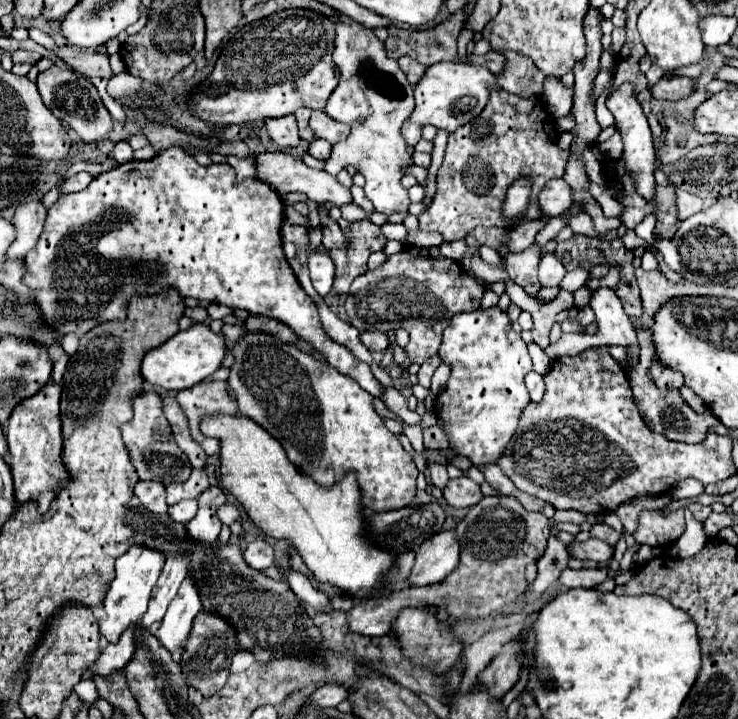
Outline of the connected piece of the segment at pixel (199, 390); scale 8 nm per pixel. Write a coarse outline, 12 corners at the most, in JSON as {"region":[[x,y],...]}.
{"region":[[202,382],[174,394],[206,456],[218,440],[200,434],[202,414],[238,410],[228,382]]}

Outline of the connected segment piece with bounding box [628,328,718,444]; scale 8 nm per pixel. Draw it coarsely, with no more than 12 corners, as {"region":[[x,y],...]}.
{"region":[[638,328],[640,364],[630,368],[634,402],[652,432],[696,444],[718,424],[696,414],[678,390],[648,376],[650,334]]}

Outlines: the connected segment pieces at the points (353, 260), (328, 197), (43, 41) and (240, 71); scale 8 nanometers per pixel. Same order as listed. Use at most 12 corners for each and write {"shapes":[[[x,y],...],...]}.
{"shapes":[[[338,220],[346,242],[330,250],[332,290],[348,294],[386,236],[372,222]],[[284,152],[258,154],[258,178],[318,204],[352,204],[336,176]],[[30,28],[28,34],[36,44],[56,50],[52,36],[38,30]],[[334,22],[240,28],[188,110],[210,124],[324,110]]]}

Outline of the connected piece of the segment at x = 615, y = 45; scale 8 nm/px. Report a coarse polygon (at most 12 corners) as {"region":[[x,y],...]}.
{"region":[[614,28],[610,52],[614,56],[622,50],[626,32]]}

